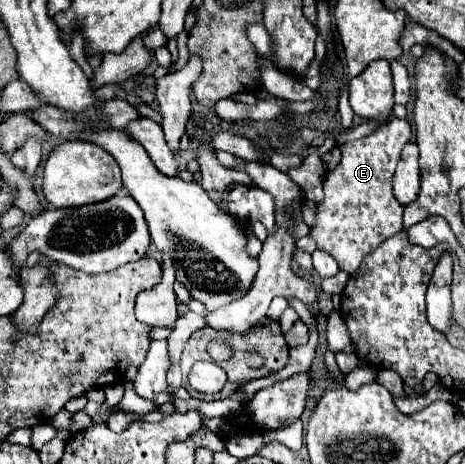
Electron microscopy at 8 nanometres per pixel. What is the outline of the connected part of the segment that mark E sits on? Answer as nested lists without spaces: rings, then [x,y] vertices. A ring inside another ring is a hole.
[[[394,117],[376,127],[370,135],[356,141],[346,141],[340,147],[342,161],[332,173],[326,175],[324,201],[318,205],[312,237],[320,249],[328,251],[348,275],[360,267],[364,255],[372,253],[382,241],[402,229],[404,207],[394,199],[392,179],[400,151],[410,141],[410,137],[410,121]]]

